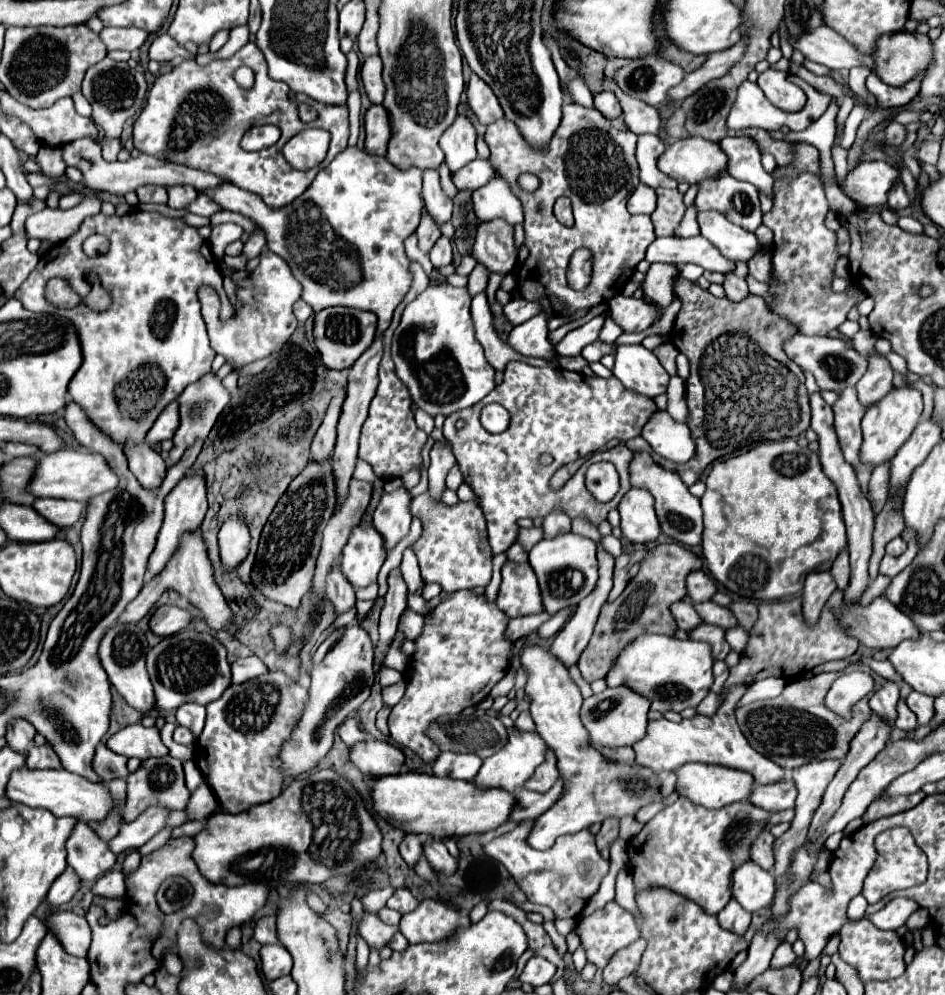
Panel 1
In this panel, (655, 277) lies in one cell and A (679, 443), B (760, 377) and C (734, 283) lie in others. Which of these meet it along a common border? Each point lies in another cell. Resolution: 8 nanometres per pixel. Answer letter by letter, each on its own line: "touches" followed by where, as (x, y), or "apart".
A: apart
B: touches (672, 284)
C: apart

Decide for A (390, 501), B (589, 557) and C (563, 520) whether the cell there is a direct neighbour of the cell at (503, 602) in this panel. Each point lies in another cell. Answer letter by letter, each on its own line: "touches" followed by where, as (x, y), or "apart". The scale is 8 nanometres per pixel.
A: apart
B: touches (537, 584)
C: apart

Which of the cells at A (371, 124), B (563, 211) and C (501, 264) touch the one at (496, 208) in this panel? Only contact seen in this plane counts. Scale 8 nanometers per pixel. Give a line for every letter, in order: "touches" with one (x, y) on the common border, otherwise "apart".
A: apart
B: apart
C: touches (497, 217)

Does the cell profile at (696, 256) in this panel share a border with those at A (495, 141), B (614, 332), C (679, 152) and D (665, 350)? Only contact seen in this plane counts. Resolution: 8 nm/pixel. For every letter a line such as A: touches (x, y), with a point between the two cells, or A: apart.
A: touches (648, 246)
B: apart
C: apart
D: apart

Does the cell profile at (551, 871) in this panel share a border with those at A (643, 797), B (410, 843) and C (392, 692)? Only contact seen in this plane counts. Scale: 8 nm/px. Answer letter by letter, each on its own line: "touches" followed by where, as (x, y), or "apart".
A: touches (555, 839)
B: apart
C: apart

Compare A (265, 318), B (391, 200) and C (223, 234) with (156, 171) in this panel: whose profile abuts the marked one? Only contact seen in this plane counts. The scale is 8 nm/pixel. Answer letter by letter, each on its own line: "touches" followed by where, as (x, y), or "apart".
A: apart
B: touches (214, 187)
C: apart

